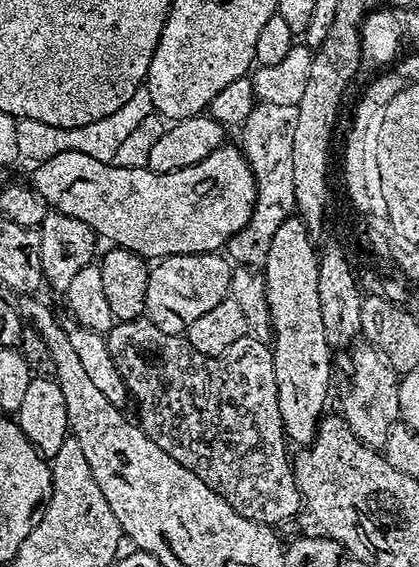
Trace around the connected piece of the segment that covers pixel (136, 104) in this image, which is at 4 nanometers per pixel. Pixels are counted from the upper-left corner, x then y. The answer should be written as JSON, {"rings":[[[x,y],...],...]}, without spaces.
{"rings":[[[145,87],[135,91],[134,96],[126,102],[116,113],[101,121],[90,122],[89,125],[81,127],[57,127],[47,126],[43,122],[32,119],[20,119],[17,121],[18,151],[22,158],[31,157],[32,164],[42,165],[47,160],[59,156],[63,152],[85,153],[102,163],[112,162],[118,148],[127,137],[137,133],[142,123],[150,114],[154,114],[152,98]]]}

